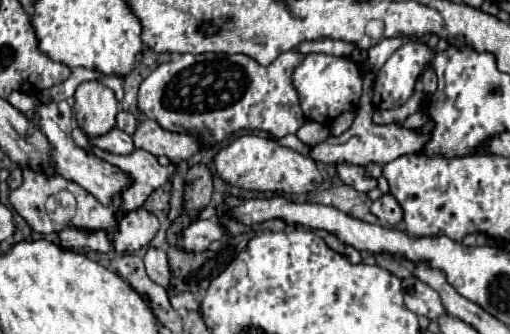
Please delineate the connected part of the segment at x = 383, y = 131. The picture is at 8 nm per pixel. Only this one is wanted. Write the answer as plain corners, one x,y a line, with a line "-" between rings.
368,69
368,73
364,73
364,93
362,93
360,107
356,111
356,119
354,119
352,127
346,133
342,133
340,137
328,137
322,143
312,145
310,157
316,163
322,163
322,165
348,163
348,165
362,165
362,167
366,167
370,163
386,165
402,155
418,153
424,147
424,141
428,137
416,133
414,129
404,129
398,123
392,123
392,125
374,125
372,123
372,85
374,85
374,71

